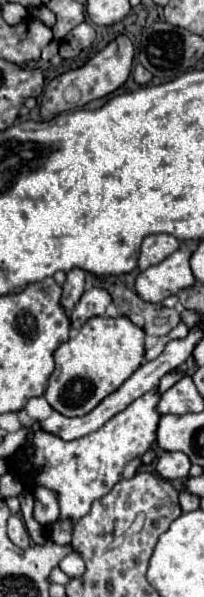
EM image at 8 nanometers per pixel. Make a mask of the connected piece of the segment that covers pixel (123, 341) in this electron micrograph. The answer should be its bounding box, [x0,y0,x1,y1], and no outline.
[44,317,146,417]

